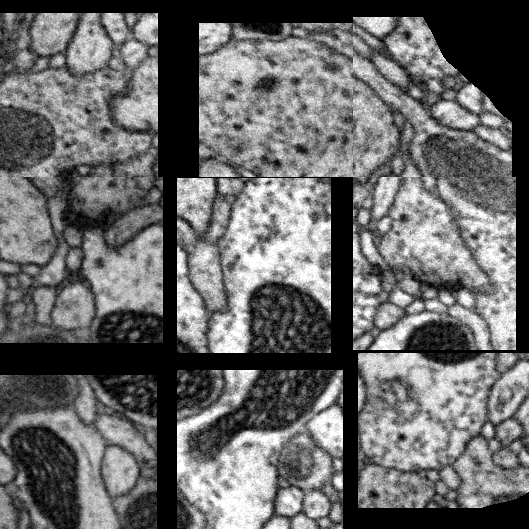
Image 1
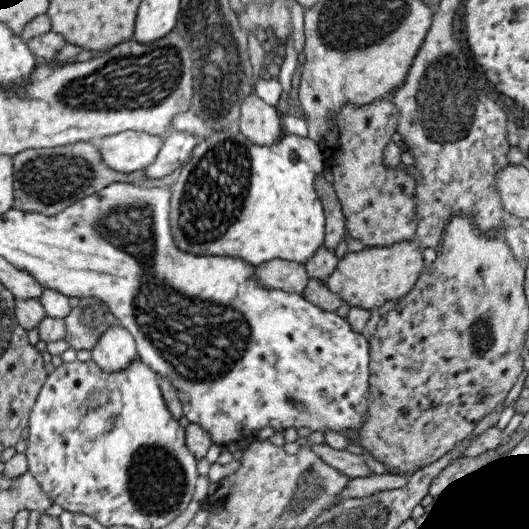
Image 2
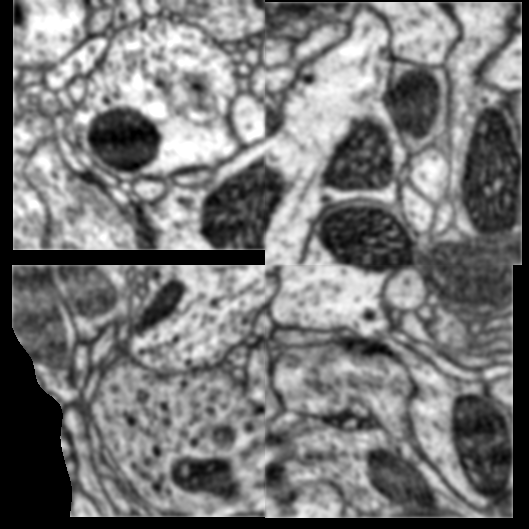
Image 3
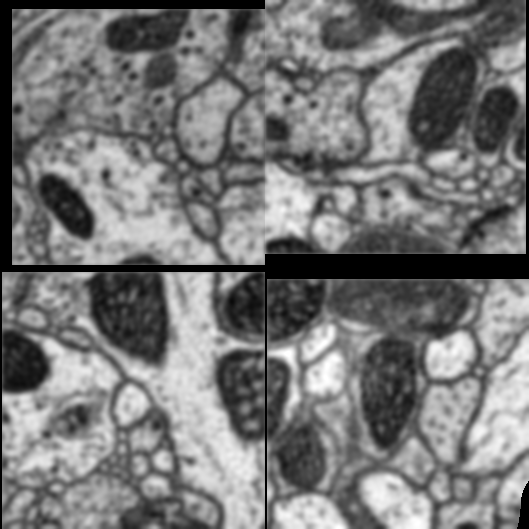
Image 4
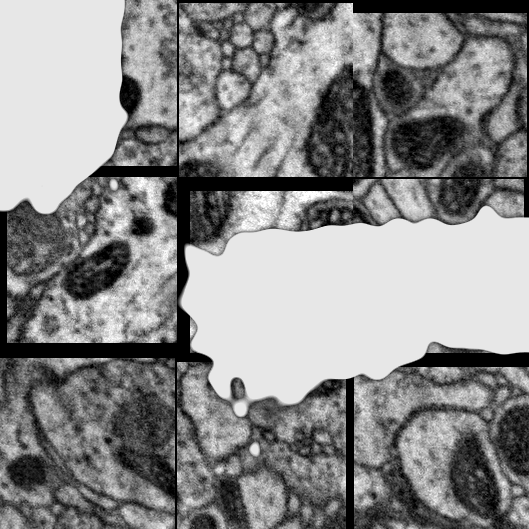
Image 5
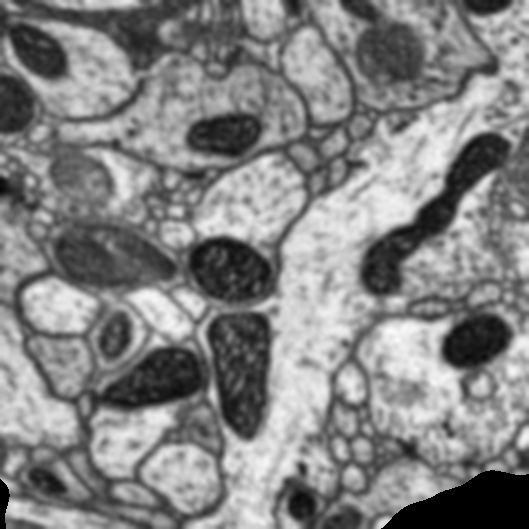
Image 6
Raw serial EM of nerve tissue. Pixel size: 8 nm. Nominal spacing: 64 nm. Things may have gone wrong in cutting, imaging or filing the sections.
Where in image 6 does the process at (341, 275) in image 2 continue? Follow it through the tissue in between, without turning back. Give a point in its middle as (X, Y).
(306, 59)

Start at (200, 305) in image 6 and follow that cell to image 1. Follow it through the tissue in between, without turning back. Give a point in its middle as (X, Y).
(115, 430)

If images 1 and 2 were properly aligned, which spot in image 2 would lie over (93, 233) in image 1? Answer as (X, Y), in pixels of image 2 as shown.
(320, 156)

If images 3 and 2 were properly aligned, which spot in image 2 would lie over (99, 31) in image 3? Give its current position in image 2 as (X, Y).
(53, 524)

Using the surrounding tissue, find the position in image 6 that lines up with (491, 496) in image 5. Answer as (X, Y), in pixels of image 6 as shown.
(22, 49)

